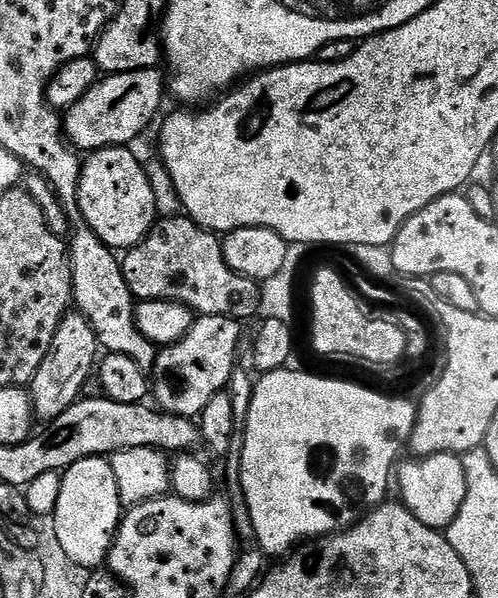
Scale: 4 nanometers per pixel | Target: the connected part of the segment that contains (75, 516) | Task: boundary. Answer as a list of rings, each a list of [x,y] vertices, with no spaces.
[[[106,457],[77,460],[61,474],[61,496],[53,515],[53,536],[69,560],[77,565],[86,563],[93,570],[102,567],[115,542],[115,534],[125,513],[118,494],[117,479]]]

